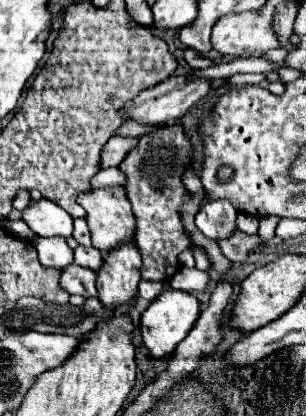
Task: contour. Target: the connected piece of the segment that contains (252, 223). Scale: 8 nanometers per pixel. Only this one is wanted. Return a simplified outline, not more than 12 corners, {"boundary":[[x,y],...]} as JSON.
{"boundary":[[238,213],[238,230],[253,235],[258,232],[258,217]]}

